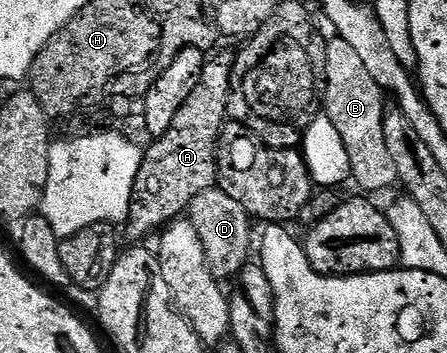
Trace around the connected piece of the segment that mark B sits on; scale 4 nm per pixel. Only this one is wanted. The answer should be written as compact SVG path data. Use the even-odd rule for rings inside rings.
M333 38L325 46L325 90L323 93L324 115L335 122L343 146L347 146L347 158L351 158L349 175L352 183L362 188L362 193L381 192L398 183L395 161L387 150L383 138L383 118L387 111L386 93L382 91L362 59L350 43Z

